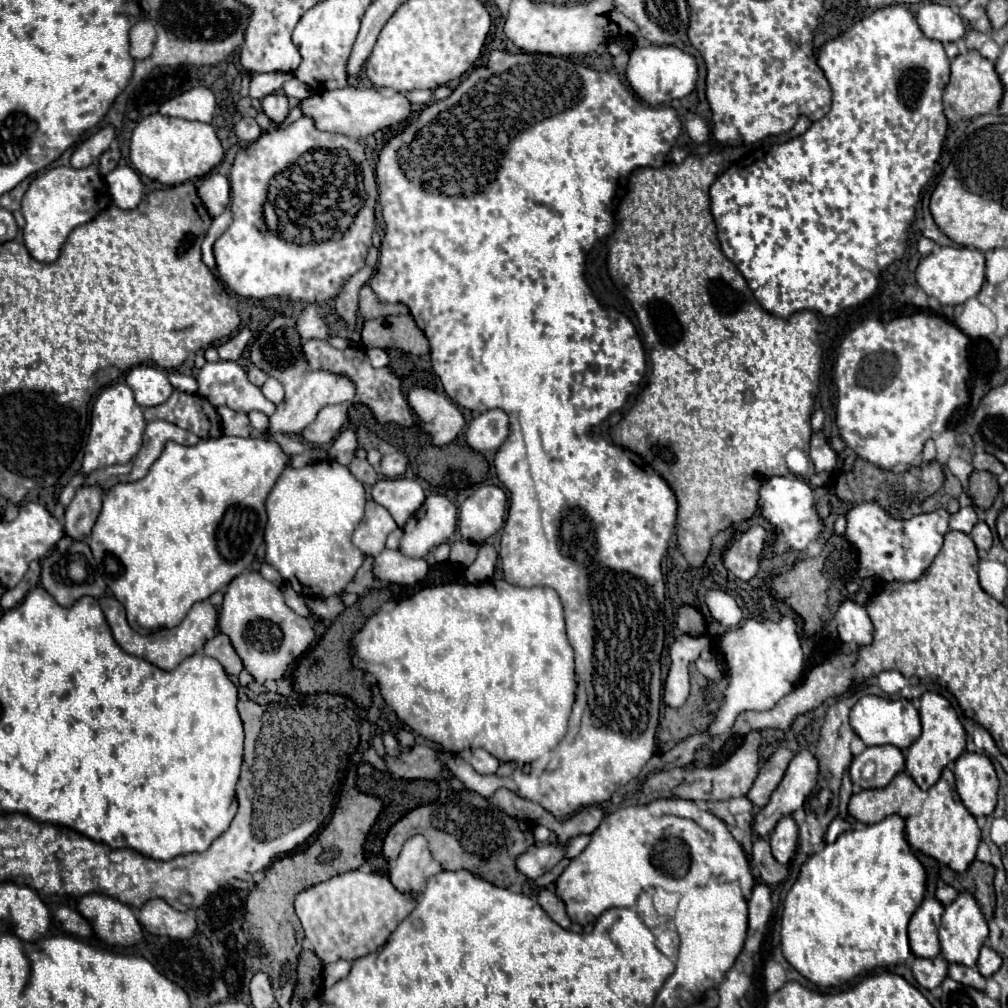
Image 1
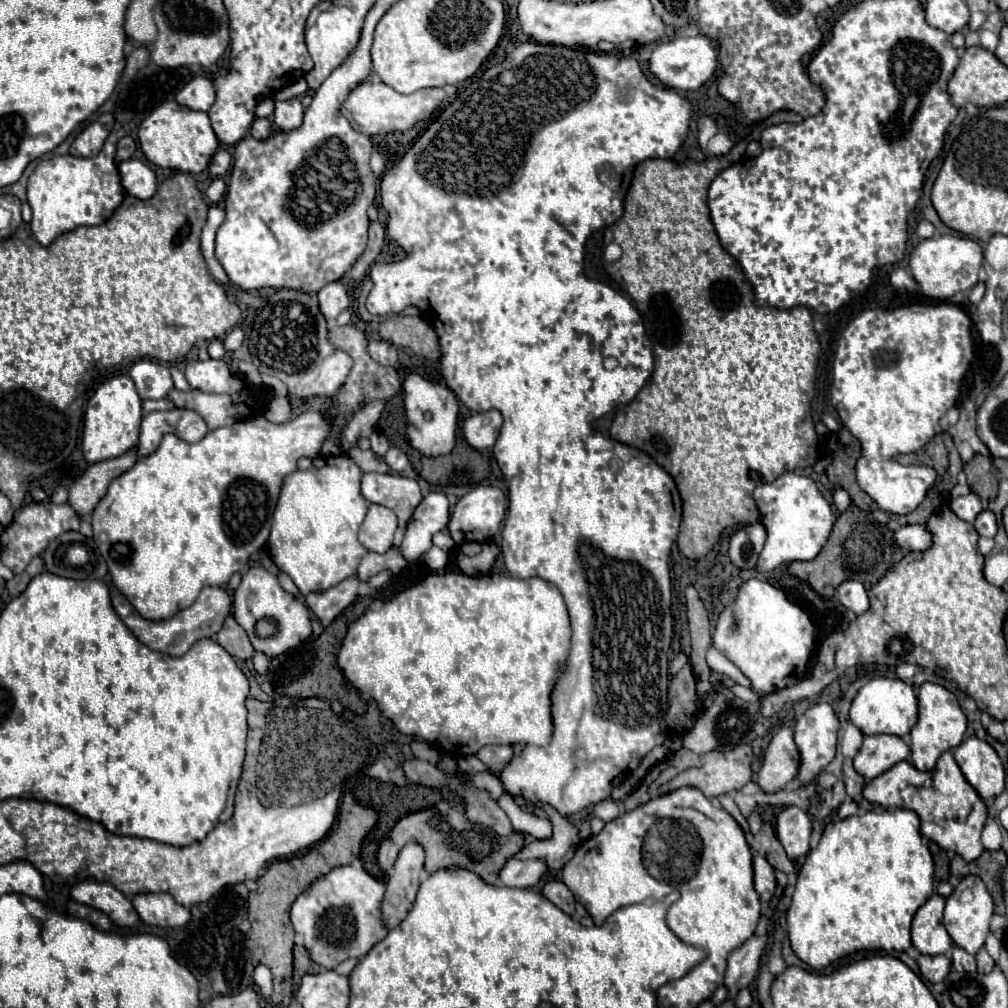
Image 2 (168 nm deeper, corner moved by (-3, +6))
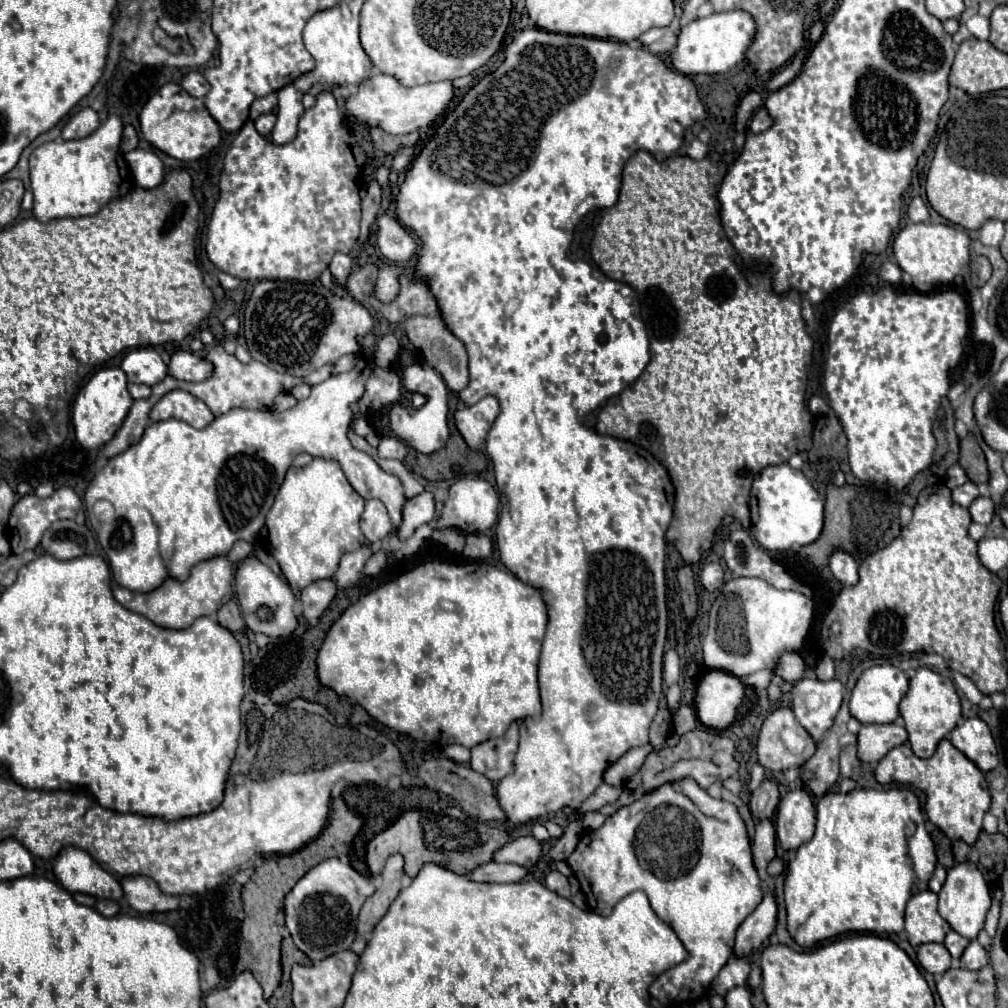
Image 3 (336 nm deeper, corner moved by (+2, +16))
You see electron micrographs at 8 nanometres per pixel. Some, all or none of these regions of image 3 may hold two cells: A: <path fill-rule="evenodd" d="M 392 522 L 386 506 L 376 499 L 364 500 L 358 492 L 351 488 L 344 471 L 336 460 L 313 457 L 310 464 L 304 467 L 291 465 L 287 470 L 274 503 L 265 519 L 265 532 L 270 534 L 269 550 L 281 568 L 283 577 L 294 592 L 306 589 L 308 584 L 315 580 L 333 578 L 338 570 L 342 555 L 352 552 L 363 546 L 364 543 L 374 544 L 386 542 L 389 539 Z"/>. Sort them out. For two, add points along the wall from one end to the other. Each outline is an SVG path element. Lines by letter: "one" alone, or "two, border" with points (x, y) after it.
A: two, border (365, 500), (358, 524), (367, 542)

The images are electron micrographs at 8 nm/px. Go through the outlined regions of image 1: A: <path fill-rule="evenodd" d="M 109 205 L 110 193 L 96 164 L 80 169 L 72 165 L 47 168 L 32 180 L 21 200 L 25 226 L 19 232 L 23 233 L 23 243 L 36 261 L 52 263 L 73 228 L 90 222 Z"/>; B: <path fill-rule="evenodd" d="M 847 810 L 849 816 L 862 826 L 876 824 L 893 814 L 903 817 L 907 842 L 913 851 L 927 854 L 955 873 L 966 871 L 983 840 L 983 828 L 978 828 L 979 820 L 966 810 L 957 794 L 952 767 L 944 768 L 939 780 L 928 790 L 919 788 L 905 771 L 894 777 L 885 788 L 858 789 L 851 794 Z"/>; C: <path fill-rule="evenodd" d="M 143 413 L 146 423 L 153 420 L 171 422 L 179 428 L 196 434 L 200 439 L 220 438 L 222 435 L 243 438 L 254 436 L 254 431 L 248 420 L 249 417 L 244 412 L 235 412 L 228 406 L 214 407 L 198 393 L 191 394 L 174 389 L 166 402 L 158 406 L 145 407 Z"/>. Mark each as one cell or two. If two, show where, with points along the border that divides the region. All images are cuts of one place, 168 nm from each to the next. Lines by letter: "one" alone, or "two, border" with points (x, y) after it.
A: one
B: one
C: two, border (217, 407), (216, 410), (223, 434)

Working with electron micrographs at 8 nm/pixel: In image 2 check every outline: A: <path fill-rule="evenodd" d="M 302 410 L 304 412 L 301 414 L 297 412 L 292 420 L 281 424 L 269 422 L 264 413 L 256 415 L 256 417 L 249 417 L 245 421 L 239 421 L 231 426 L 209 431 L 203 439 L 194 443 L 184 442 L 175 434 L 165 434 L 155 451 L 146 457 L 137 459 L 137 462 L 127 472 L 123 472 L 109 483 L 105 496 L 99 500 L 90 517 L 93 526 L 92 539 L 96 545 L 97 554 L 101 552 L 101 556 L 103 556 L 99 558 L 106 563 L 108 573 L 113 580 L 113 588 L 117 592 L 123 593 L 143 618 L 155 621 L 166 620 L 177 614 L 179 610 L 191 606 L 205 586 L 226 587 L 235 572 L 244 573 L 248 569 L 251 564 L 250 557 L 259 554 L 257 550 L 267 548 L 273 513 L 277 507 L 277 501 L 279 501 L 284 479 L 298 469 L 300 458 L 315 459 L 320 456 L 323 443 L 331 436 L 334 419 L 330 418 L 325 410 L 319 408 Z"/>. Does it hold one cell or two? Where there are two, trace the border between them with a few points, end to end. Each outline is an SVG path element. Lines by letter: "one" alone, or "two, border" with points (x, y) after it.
A: one

